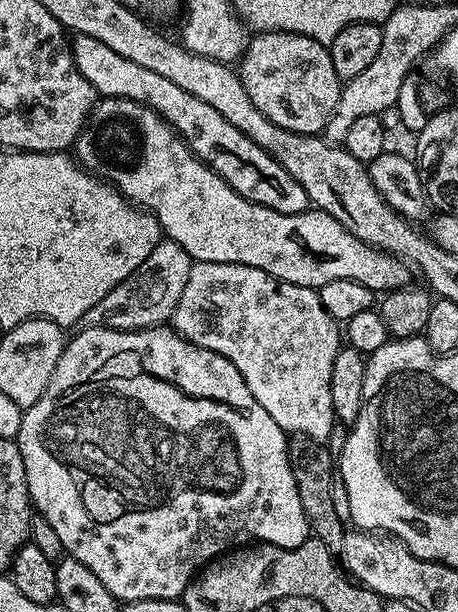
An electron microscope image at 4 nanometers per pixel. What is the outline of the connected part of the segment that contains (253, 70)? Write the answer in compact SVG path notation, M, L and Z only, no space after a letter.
M299 33L254 34L239 60L239 74L259 113L296 135L321 135L339 105L343 80L331 65L328 46Z

